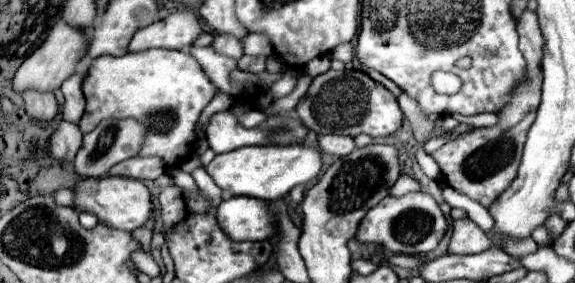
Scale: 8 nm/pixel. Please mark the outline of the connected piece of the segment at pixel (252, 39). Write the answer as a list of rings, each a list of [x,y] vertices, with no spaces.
[[[250,33],[242,39],[242,47],[245,55],[269,57],[273,54],[272,45],[266,37],[260,33]]]

